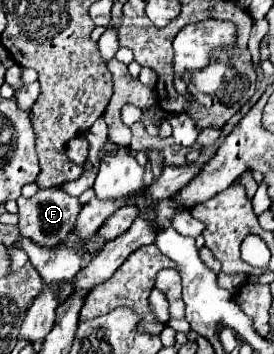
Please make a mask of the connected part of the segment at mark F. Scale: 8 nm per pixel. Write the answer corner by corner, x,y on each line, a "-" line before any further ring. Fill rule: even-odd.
39,189
37,195
31,199
19,197
19,231
23,237
35,241
35,245
43,245
45,249
55,249
55,245
63,245
67,241
67,235
71,229
75,229
75,219
79,215
79,201
77,197
71,197
63,193
61,189

